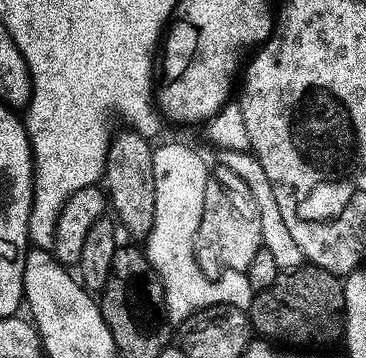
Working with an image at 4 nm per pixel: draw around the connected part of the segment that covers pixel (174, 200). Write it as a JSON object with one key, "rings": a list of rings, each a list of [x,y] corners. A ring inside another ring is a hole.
{"rings":[[[164,144],[153,147],[154,162],[154,222],[146,237],[148,262],[164,256],[164,272],[155,273],[161,286],[165,317],[177,326],[190,320],[197,312],[211,305],[232,305],[248,311],[252,306],[255,289],[250,286],[247,273],[231,272],[216,280],[206,276],[207,271],[196,259],[195,239],[202,222],[202,202],[208,181],[210,164],[184,144]]]}

